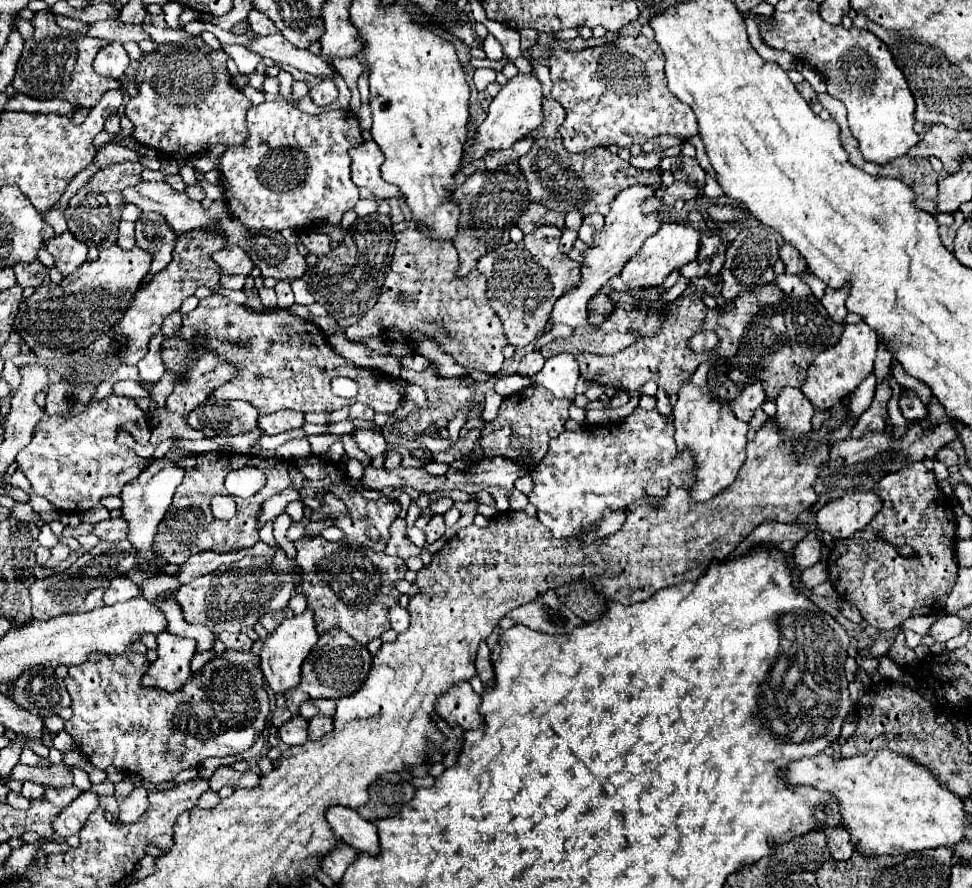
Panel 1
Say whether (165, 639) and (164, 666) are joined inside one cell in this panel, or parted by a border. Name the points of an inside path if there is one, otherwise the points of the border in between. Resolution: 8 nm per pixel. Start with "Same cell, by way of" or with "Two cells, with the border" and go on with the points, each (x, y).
Same cell, by way of (167, 653)

